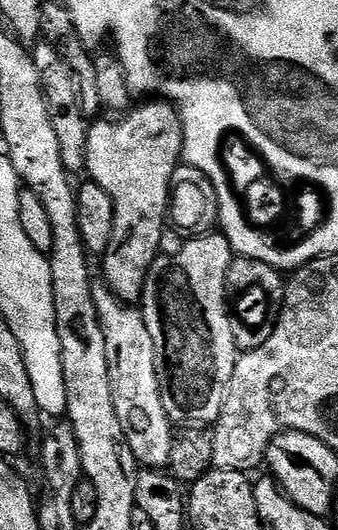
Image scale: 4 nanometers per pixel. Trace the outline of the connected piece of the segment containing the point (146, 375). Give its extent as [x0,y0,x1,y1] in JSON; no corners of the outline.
[91,280,173,470]

